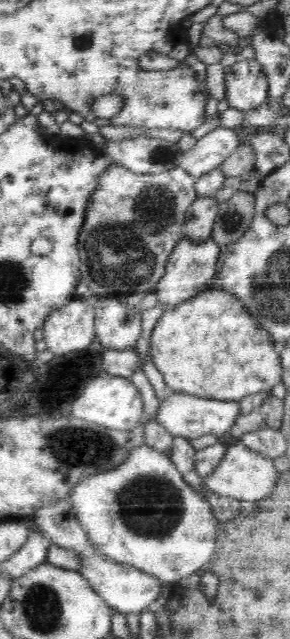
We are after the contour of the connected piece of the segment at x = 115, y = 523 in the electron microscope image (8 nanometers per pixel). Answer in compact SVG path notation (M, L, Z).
M146 444L132 448L118 467L83 476L74 484L67 502L70 512L76 516L90 544L100 552L100 556L114 563L135 567L144 574L154 575L162 583L176 585L182 579L200 573L217 552L217 535L221 524L214 518L208 500L186 483L176 469L171 454Z

